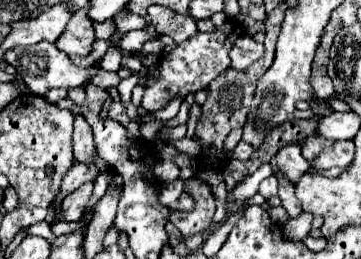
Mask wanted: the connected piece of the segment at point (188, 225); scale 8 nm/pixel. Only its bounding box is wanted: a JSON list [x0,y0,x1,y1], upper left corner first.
[171,178,215,236]

